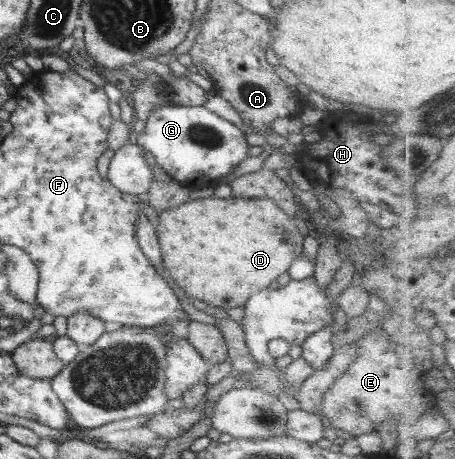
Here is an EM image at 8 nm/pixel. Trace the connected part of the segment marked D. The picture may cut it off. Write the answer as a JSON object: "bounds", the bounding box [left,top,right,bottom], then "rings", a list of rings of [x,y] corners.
{"bounds":[156,198,305,308],"rings":[[[201,198],[163,210],[158,215],[156,235],[168,275],[171,274],[171,279],[191,300],[203,300],[217,308],[246,306],[250,296],[272,286],[279,276],[289,271],[291,263],[303,255],[305,237],[299,233],[297,224],[267,198]]]}

